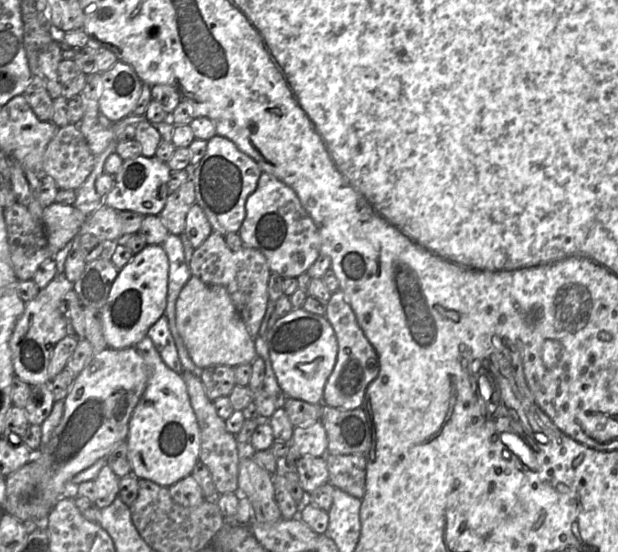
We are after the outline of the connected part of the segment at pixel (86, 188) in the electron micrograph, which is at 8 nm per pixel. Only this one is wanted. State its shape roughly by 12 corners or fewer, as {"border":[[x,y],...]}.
{"border":[[116,140],[96,156],[92,172],[75,190],[73,206],[86,217],[104,203],[95,181],[106,159],[116,152]]}

